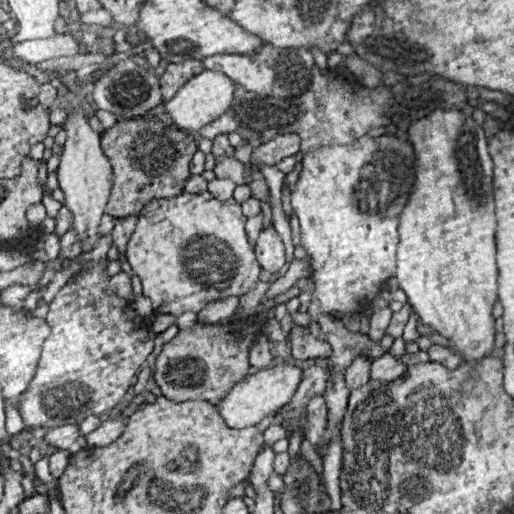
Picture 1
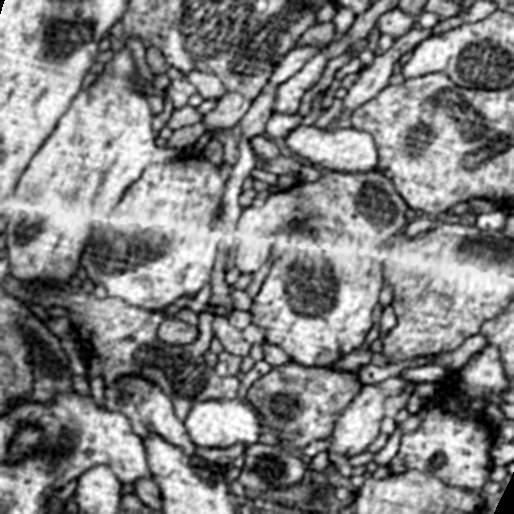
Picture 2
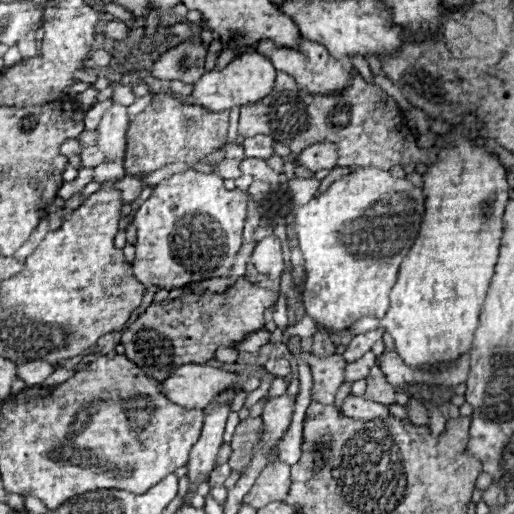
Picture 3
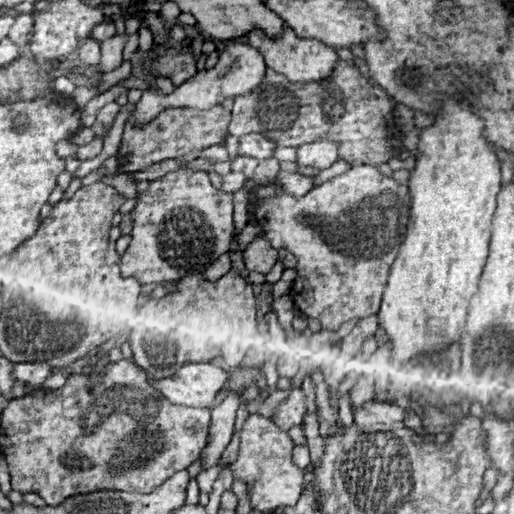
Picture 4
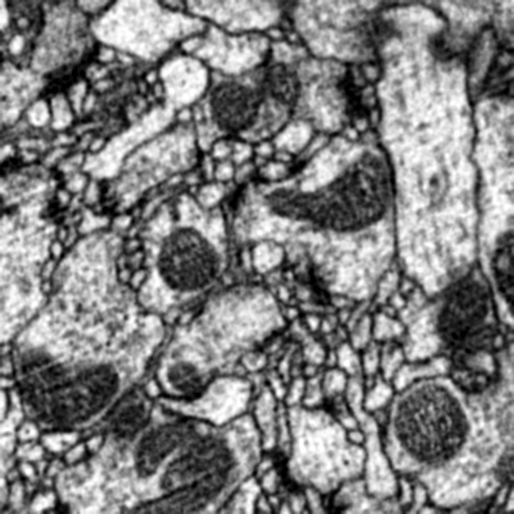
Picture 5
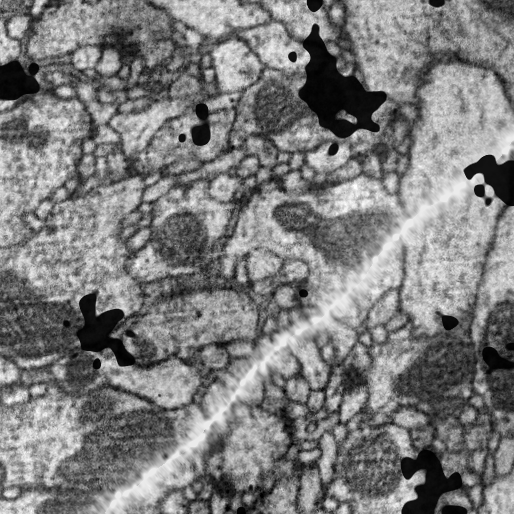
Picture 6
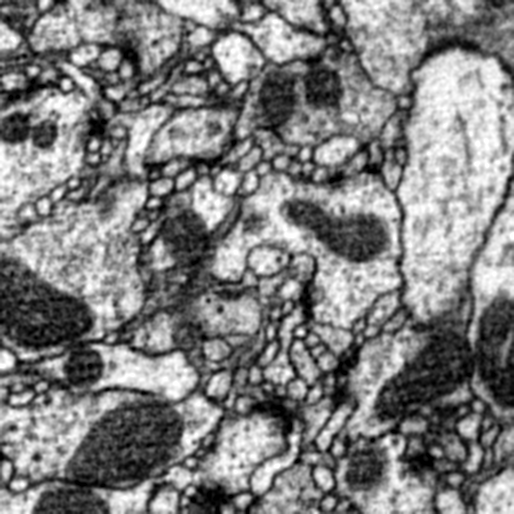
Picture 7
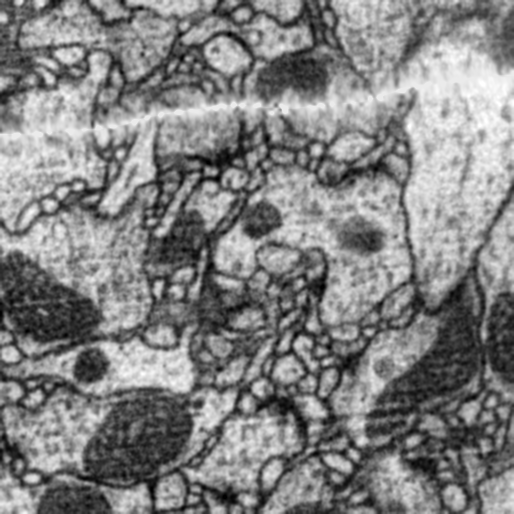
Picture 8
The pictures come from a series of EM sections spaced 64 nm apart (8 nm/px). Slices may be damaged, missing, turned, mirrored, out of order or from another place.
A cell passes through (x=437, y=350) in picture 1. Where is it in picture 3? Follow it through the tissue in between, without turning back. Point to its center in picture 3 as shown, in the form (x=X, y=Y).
(x=418, y=415)

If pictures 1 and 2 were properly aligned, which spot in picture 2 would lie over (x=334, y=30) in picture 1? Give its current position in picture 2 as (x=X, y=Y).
(x=67, y=395)

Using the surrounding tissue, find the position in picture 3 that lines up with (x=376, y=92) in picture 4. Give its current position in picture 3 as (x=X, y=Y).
(x=383, y=94)

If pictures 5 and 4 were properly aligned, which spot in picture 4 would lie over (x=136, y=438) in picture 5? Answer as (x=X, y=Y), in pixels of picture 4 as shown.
(x=93, y=393)

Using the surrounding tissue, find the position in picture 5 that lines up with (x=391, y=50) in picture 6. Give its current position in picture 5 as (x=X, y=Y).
(x=322, y=13)

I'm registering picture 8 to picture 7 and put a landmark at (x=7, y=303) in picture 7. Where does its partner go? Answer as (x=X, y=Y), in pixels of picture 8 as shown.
(x=15, y=301)

